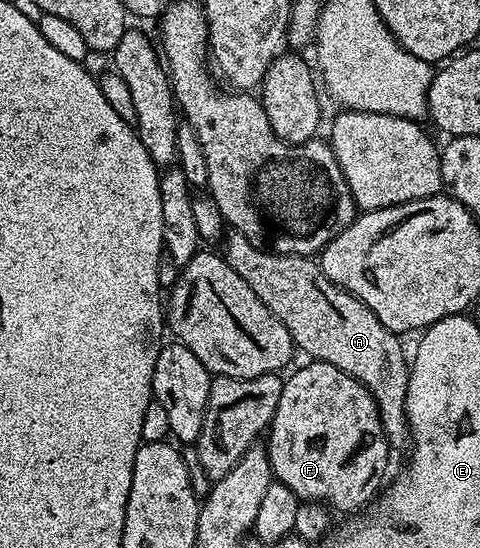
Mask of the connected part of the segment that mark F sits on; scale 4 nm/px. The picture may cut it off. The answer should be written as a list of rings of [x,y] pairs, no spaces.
[[[316,361],[306,364],[290,379],[286,378],[282,382],[279,405],[273,414],[273,422],[267,428],[267,450],[274,480],[287,485],[287,489],[291,489],[298,500],[324,503],[334,512],[353,511],[361,506],[364,508],[374,494],[372,483],[384,473],[391,457],[376,402],[371,392],[355,377],[343,373],[343,369]]]

